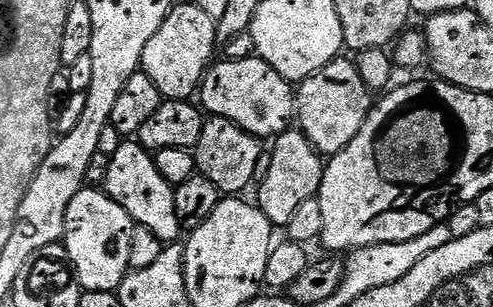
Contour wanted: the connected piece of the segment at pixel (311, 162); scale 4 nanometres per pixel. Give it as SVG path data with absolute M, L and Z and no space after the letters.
M289 128L283 134L277 134L271 146L272 151L267 155L270 172L259 179L260 191L254 197L254 202L264 213L266 220L272 222L273 227L286 228L290 224L290 216L298 212L300 205L319 195L326 162L299 128Z

